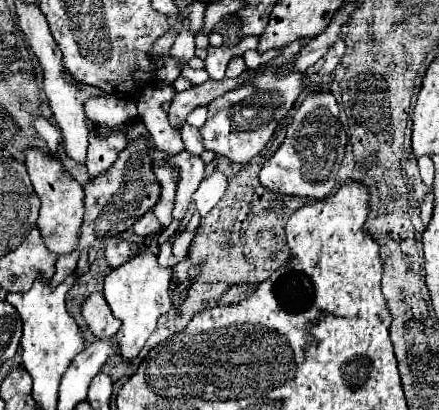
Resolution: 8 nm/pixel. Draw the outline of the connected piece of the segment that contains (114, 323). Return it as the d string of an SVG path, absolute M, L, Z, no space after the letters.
M95 291L85 299L81 305L81 317L97 339L109 339L119 331L119 319L111 315L101 291Z

